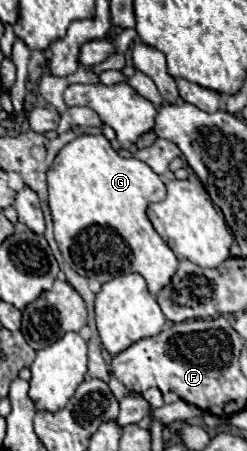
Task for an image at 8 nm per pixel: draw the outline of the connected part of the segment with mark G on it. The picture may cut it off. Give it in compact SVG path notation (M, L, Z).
M78 135L74 141L64 145L48 171L48 203L54 221L54 237L62 251L64 261L82 277L106 283L118 275L140 273L150 293L156 297L172 279L178 267L178 259L172 249L152 227L146 207L166 197L166 185L162 179L138 159L122 159L104 135Z

